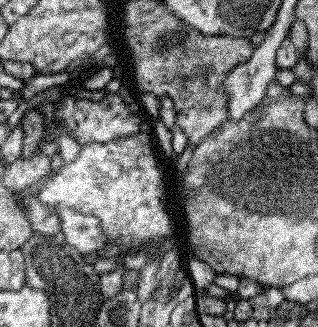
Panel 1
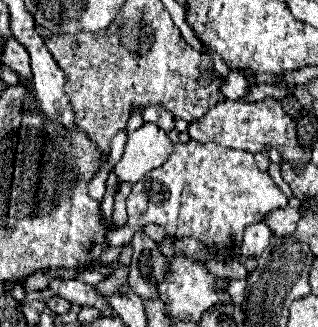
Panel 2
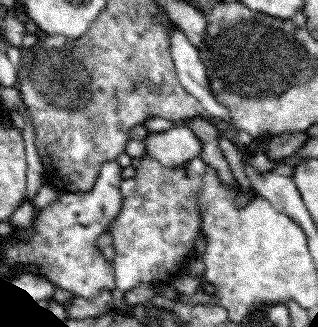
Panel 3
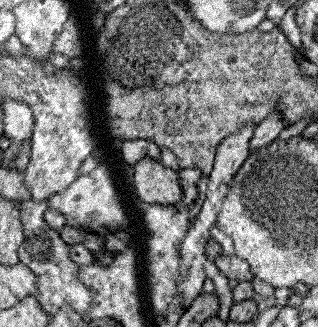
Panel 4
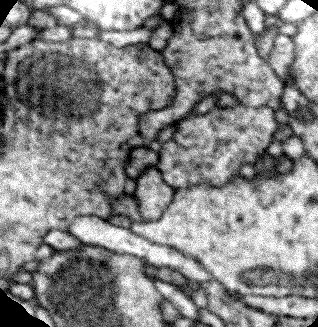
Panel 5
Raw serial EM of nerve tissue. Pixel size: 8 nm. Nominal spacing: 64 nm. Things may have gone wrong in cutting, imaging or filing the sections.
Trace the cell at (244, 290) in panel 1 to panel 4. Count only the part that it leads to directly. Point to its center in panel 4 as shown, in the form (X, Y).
(208, 305)

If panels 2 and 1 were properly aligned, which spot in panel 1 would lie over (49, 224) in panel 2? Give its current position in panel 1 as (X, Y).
(255, 227)

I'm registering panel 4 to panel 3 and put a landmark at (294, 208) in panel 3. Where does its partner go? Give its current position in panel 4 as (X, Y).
(178, 307)

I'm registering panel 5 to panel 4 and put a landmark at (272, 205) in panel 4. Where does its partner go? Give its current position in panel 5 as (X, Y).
(95, 290)

